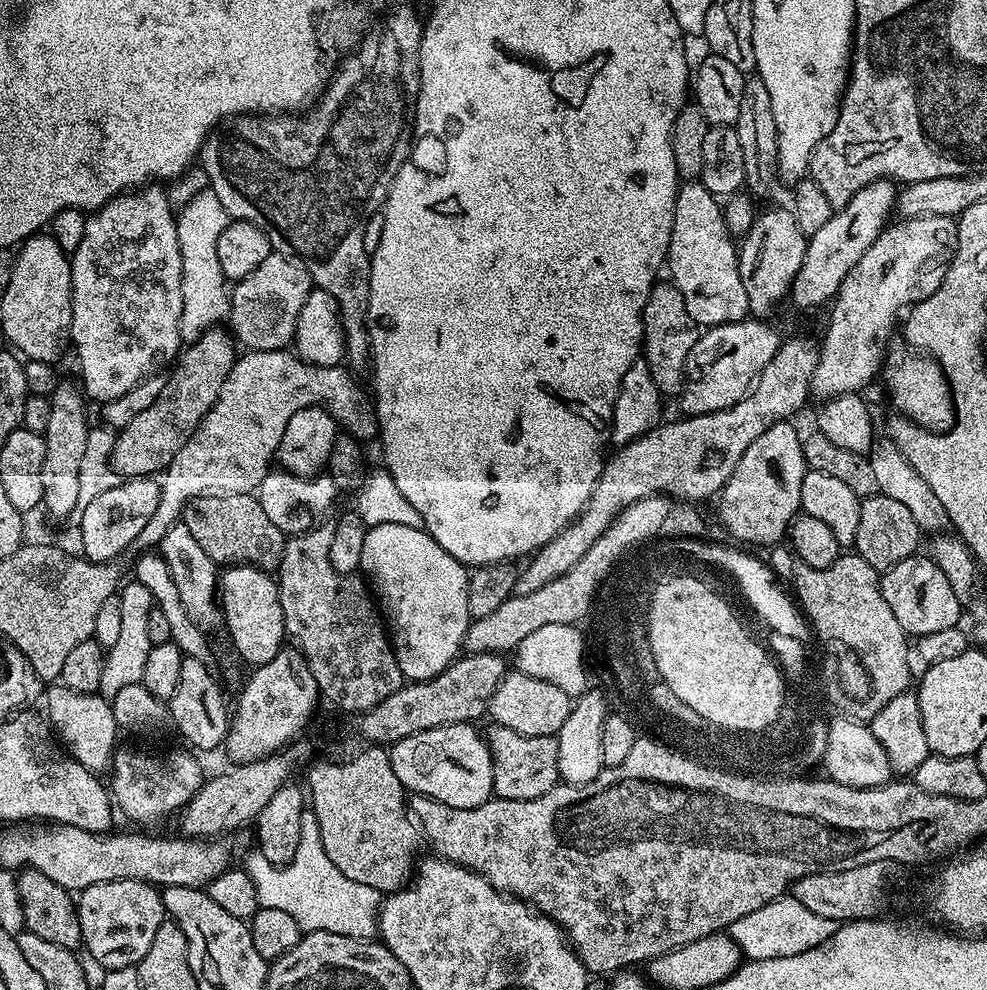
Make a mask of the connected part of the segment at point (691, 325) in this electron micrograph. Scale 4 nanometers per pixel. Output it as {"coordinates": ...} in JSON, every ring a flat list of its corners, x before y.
{"coordinates":[[671,282,657,283,648,295,644,307,644,339,642,341,642,359,650,366,650,378,658,386,661,397,679,397,684,391,684,367,690,350,698,335,698,325,686,314,686,302,682,294]]}

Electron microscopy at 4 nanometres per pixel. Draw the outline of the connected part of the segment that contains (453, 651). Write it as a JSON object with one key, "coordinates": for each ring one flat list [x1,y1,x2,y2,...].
{"coordinates":[[383,524,368,528,366,542,362,542,359,571,378,597,401,677,408,682,429,680,449,668,453,660,461,655,464,636,468,633,470,617,466,598,469,569,446,554,446,550,442,550,442,546,438,546,438,542,434,542,434,538,423,527]]}

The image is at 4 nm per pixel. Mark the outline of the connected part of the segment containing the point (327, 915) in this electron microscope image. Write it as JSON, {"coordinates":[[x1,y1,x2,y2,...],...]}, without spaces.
{"coordinates":[[311,810,305,811,302,818,302,834,298,842,298,850,294,854,292,863,283,866,271,864,259,850,252,850,246,863,246,871,258,890,261,908,273,908,274,910,286,910,294,922,304,932,333,932,343,936,353,936,359,940,370,940,378,932,378,909,382,903,381,893,376,892,370,886,362,886,362,882,354,882,326,858,326,850,322,846,322,838,318,834,318,822,316,815]]}

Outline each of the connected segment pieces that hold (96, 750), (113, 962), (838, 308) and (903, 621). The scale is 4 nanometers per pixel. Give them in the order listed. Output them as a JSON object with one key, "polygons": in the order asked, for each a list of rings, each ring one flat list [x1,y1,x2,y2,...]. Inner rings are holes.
{"polygons":[[[60,682,53,683,46,692,48,713,46,719,59,743,68,755,75,758,86,770,104,774,112,767,112,759,118,749,116,732,118,725,112,705,103,695,97,693,76,693],[53,687,53,688,52,688]],[[115,880,86,886,78,894,76,913,80,919,80,939,83,947,101,964,101,969,136,968,158,926,166,919,161,893,153,885,140,880]],[[909,216,899,221,901,224,891,223,888,227,885,227,884,231,878,234,878,238,870,246,870,250,866,250,866,254,862,254,862,258,858,258,858,266,854,266,854,270,850,270,850,274,846,274,846,278,840,284,840,288,836,291,834,299,831,301,830,309,832,313,828,316,828,329,824,332,824,344,819,345,820,357,818,362,814,366,814,374,810,378,810,392,813,397,820,396,821,401,831,400,833,396,840,396,843,392,855,392,861,391,860,387,863,384,868,384,872,380,872,375,877,375,877,372,881,369,882,359,880,358,884,354,884,347,888,344,888,335,892,332,892,327,896,324,896,319,901,316,902,313,909,307,909,305,915,306,924,300,930,294,934,294,934,290,938,290,938,286,942,282,942,278,946,274,948,264,952,260,952,257,956,254,956,235,957,235,957,221,950,216]],[[917,554,902,558,898,566,890,566,890,570,880,576,880,589,882,598,886,598,886,606,890,606,894,618,898,618,898,626,902,626,909,637,919,638,926,634,935,634,937,630,950,630,961,623,962,601,954,594,950,578,942,574,931,555]]]}

